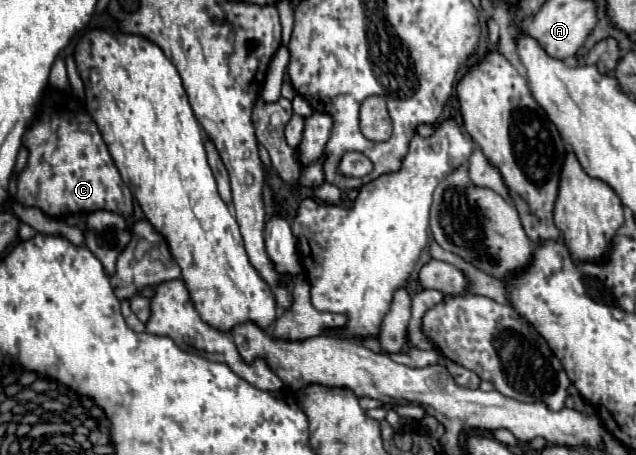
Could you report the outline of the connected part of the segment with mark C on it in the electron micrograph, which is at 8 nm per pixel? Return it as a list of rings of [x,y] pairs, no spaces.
[[[46,87],[38,113],[24,133],[24,147],[28,149],[28,163],[18,177],[16,191],[16,201],[24,207],[38,207],[50,219],[100,209],[124,213],[124,217],[134,215],[134,197],[116,171],[96,123],[72,91]]]

